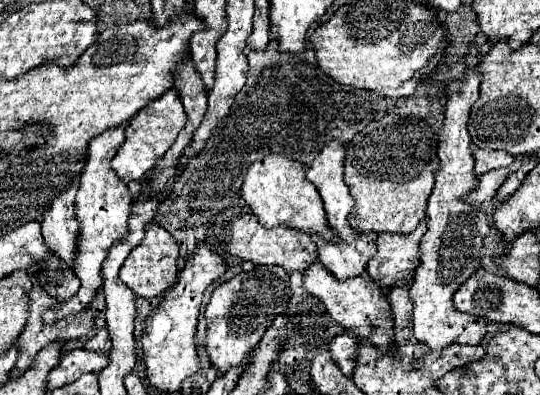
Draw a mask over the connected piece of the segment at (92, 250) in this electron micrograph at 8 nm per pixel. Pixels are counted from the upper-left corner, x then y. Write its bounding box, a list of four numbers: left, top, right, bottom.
[43,123,133,323]

